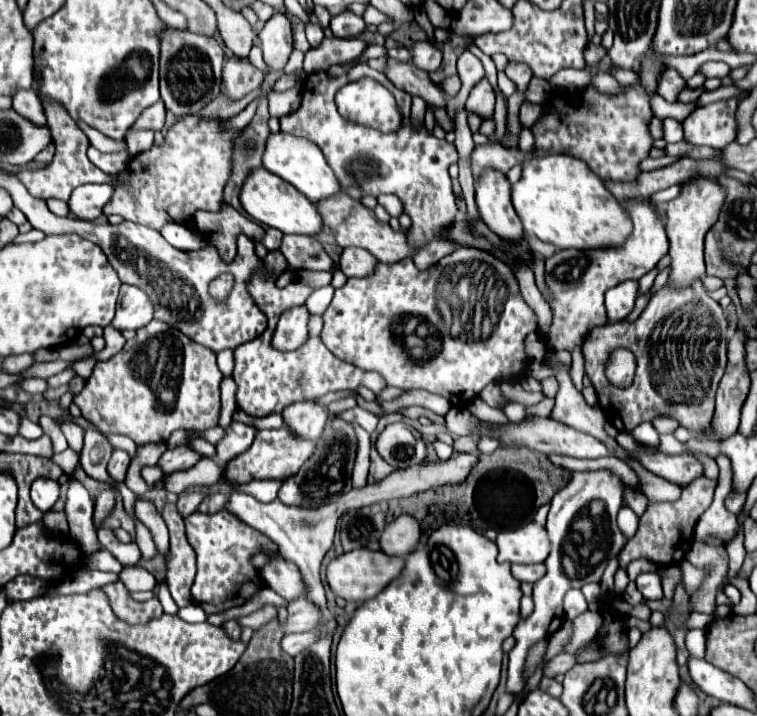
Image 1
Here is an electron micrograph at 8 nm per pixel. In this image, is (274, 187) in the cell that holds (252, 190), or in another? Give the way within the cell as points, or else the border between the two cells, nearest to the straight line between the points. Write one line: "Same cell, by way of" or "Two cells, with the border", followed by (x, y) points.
Same cell, by way of (266, 203)

